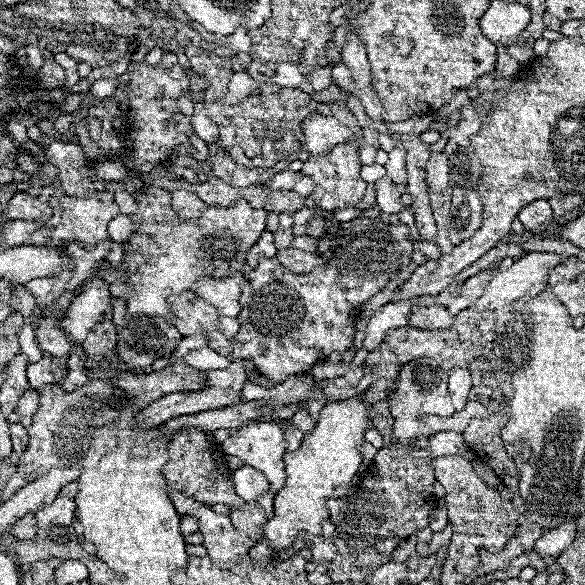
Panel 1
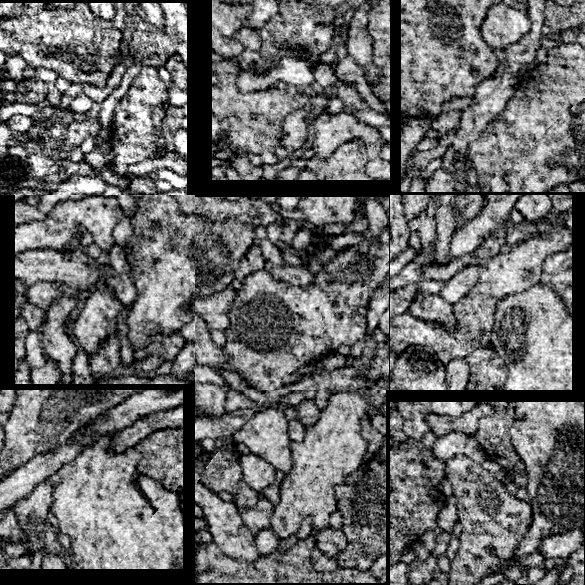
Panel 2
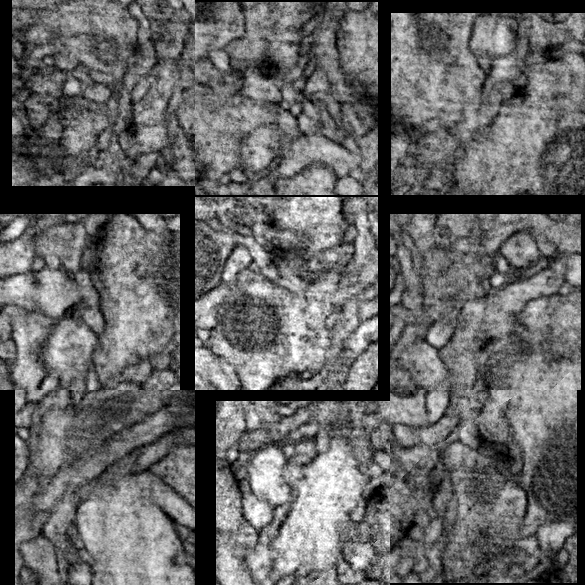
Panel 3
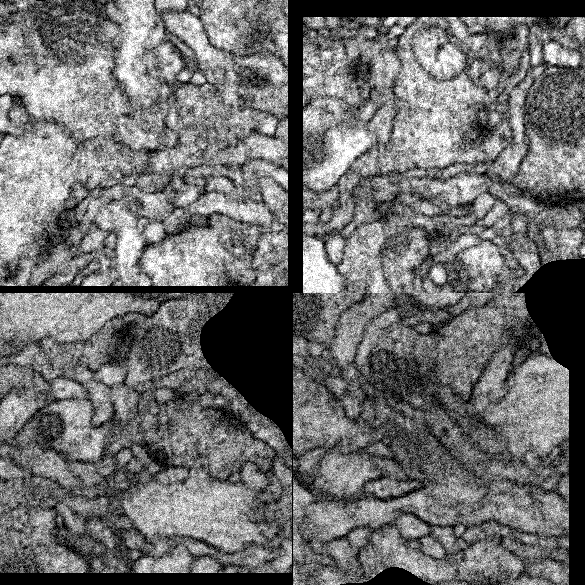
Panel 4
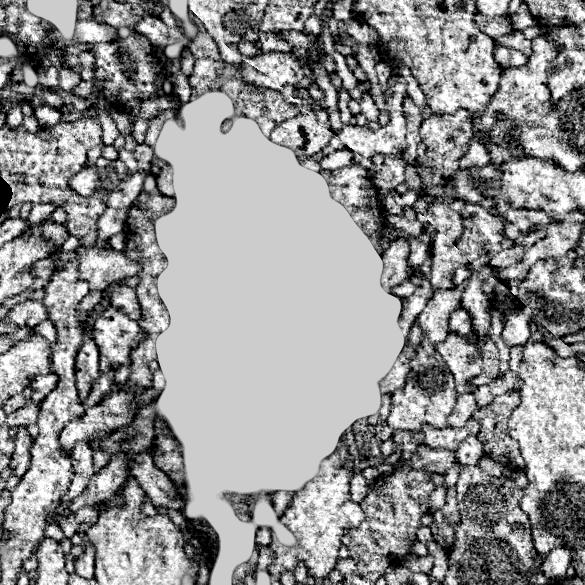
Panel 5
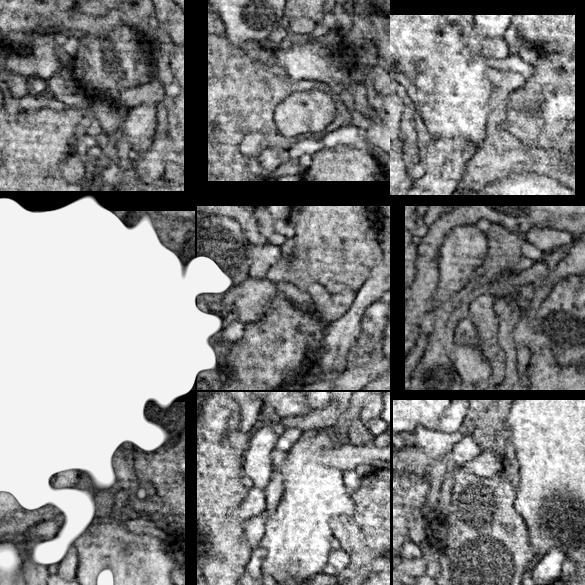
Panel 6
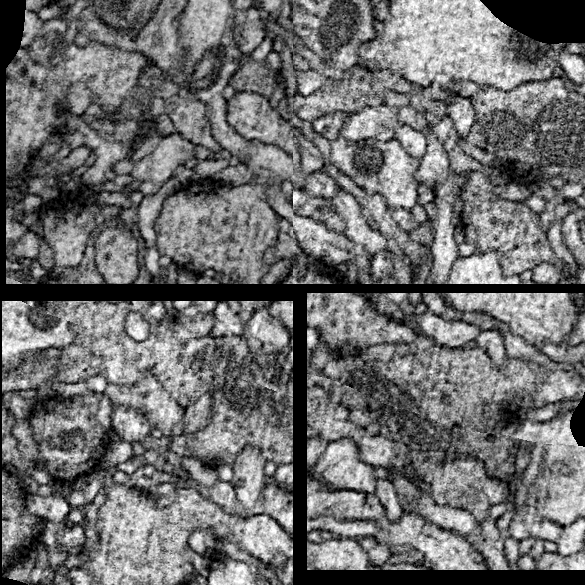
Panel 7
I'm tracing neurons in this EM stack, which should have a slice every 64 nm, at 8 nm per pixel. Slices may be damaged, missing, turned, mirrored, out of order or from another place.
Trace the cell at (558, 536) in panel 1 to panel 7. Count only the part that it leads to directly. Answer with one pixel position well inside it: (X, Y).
(576, 66)

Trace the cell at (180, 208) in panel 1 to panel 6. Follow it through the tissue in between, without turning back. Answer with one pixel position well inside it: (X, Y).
(151, 167)

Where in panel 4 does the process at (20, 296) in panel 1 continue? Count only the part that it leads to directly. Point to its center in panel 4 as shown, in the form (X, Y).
(358, 538)

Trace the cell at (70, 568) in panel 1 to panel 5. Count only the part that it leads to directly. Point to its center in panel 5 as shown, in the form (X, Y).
(85, 565)

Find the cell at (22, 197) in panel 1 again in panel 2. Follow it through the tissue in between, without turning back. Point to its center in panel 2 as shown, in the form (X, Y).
(21, 212)

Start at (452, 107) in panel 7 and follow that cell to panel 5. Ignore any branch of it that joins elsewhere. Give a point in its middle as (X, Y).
(492, 467)

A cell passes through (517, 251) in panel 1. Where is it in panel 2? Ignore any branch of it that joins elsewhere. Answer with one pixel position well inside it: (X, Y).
(443, 274)

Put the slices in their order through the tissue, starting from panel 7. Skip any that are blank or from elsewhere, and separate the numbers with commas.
7, 6, 5, 4, 3, 2, 1

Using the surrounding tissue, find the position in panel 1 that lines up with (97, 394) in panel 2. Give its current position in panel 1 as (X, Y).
(120, 399)

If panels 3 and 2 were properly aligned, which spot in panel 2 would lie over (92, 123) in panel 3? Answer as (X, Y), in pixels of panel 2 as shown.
(74, 134)

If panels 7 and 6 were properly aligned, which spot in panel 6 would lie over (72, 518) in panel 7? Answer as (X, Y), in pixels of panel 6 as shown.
(36, 82)

